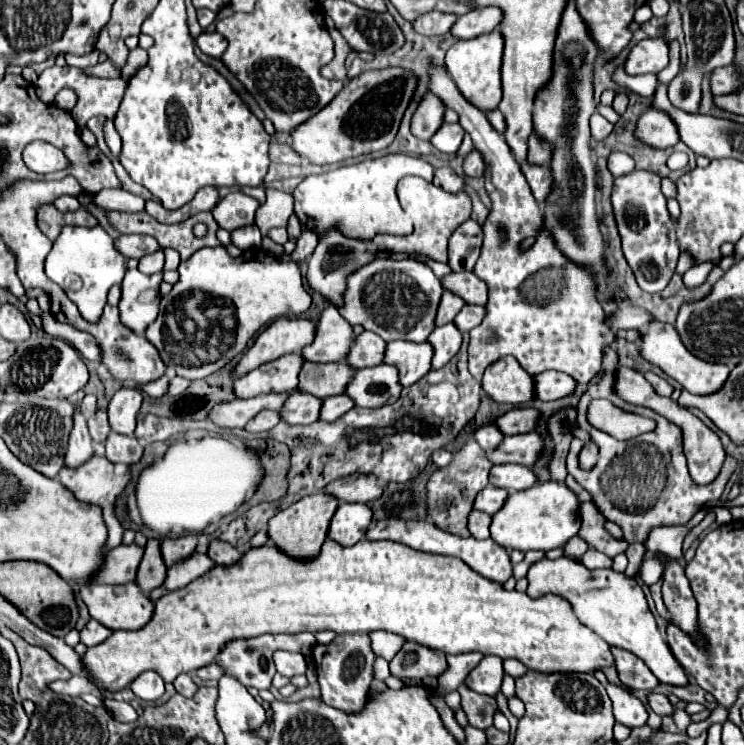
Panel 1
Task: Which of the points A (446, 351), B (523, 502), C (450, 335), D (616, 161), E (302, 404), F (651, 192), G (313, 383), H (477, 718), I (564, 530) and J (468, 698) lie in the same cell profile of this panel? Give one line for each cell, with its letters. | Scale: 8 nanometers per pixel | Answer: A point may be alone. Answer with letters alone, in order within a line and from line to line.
A C
B I
D
E
F
G
H J

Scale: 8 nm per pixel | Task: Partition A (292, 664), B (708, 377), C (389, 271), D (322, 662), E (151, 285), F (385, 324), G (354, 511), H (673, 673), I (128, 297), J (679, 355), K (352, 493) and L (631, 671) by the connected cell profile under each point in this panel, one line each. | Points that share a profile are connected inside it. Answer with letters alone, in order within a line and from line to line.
A
B J
C F
D
E I
G
H
K
L

